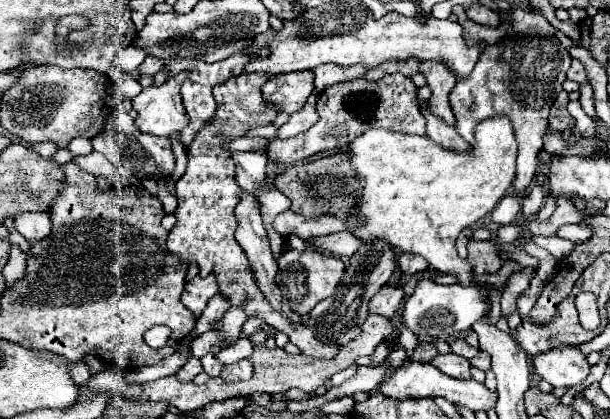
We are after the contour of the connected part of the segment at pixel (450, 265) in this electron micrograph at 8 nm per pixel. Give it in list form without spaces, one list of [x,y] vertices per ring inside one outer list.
[[[494,115],[480,121],[474,129],[474,135],[476,135],[476,143],[470,147],[470,151],[462,151],[462,153],[454,149],[446,149],[434,143],[430,137],[404,135],[388,129],[378,129],[376,133],[368,129],[364,135],[352,141],[350,161],[358,177],[362,179],[364,197],[356,205],[356,211],[352,211],[350,217],[366,219],[366,227],[354,229],[352,233],[360,235],[364,243],[372,237],[380,237],[388,241],[392,247],[396,247],[396,251],[422,255],[436,271],[456,275],[462,285],[470,283],[472,269],[464,259],[458,257],[454,241],[464,227],[474,225],[478,219],[490,213],[496,207],[496,203],[508,193],[516,177],[516,153],[518,153],[514,127],[506,115]]]

